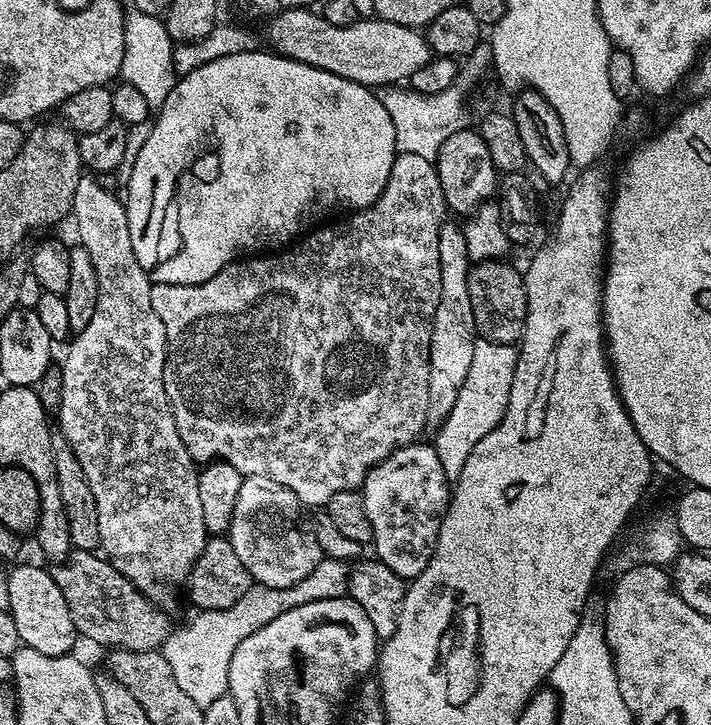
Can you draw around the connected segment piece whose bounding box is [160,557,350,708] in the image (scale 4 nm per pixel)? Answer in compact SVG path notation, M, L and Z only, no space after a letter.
M324 557L318 566L294 586L267 588L254 584L232 607L220 611L203 609L196 612L184 627L169 633L160 647L173 671L174 680L200 708L210 706L215 699L227 695L230 661L234 650L250 636L272 622L278 615L307 602L330 601L347 595L349 565L338 559Z

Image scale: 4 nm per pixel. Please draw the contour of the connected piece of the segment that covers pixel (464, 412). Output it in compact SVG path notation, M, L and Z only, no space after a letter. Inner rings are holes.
M477 339L474 358L471 359L466 380L458 391L454 408L435 433L434 447L438 462L442 462L442 470L449 482L454 482L458 474L462 474L462 466L476 443L486 438L486 434L490 434L490 430L502 422L510 402L510 386L514 382L517 355L517 349L511 344Z

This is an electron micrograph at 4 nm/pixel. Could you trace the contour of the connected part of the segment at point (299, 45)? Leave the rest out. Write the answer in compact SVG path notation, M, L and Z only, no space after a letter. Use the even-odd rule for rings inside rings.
M291 8L277 12L267 24L268 40L273 44L269 45L279 55L369 86L399 85L434 56L427 39L417 29L379 18L361 18L348 26L330 26L319 11Z

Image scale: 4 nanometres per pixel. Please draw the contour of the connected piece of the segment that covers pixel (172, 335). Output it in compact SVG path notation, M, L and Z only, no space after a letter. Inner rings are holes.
M400 152L392 164L390 178L382 194L370 207L353 211L349 215L352 217L341 224L332 224L329 228L320 226L309 231L297 248L233 259L231 264L218 270L214 278L201 284L153 284L150 302L154 306L154 314L162 318L168 343L168 356L164 360L166 398L172 407L178 434L193 460L224 460L245 478L255 478L290 490L300 499L301 505L327 506L334 494L342 490L357 491L368 471L375 464L382 463L391 452L417 443L427 422L431 326L442 291L438 240L443 212L446 212L446 197L442 194L437 165L421 155Z

